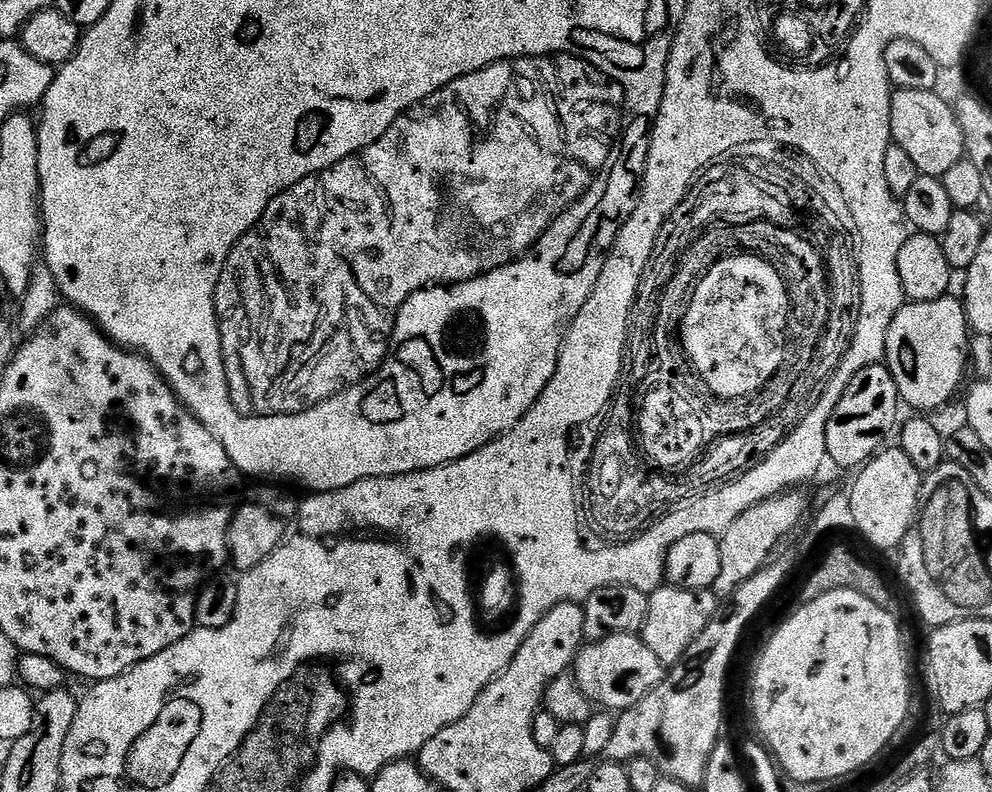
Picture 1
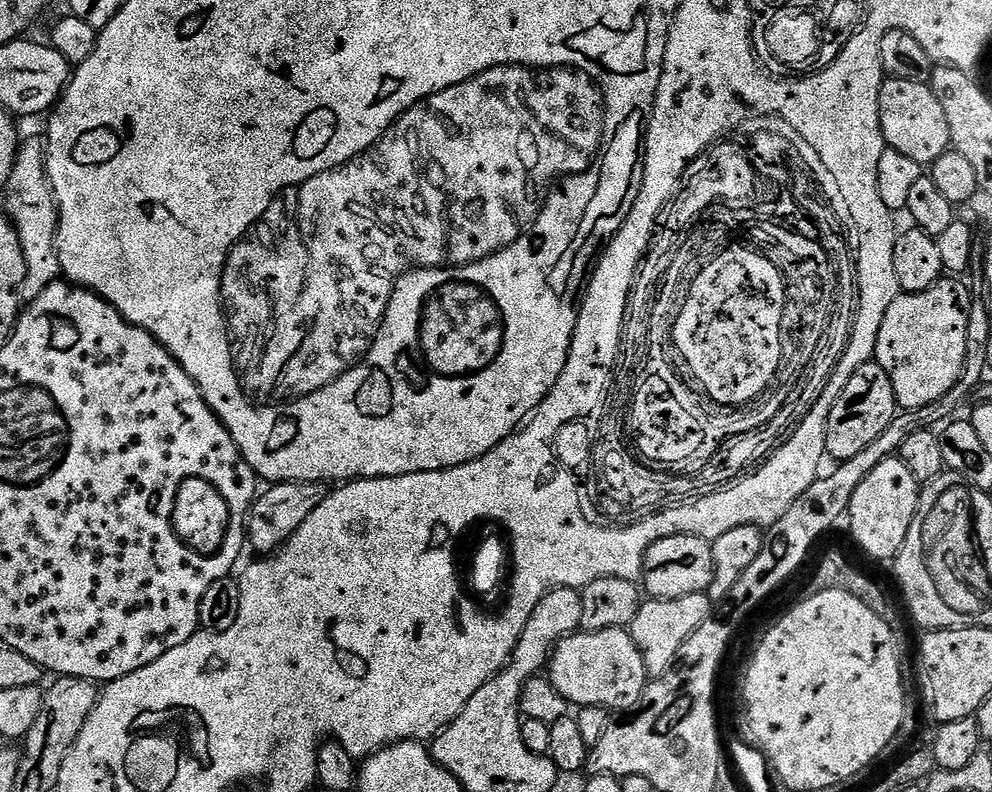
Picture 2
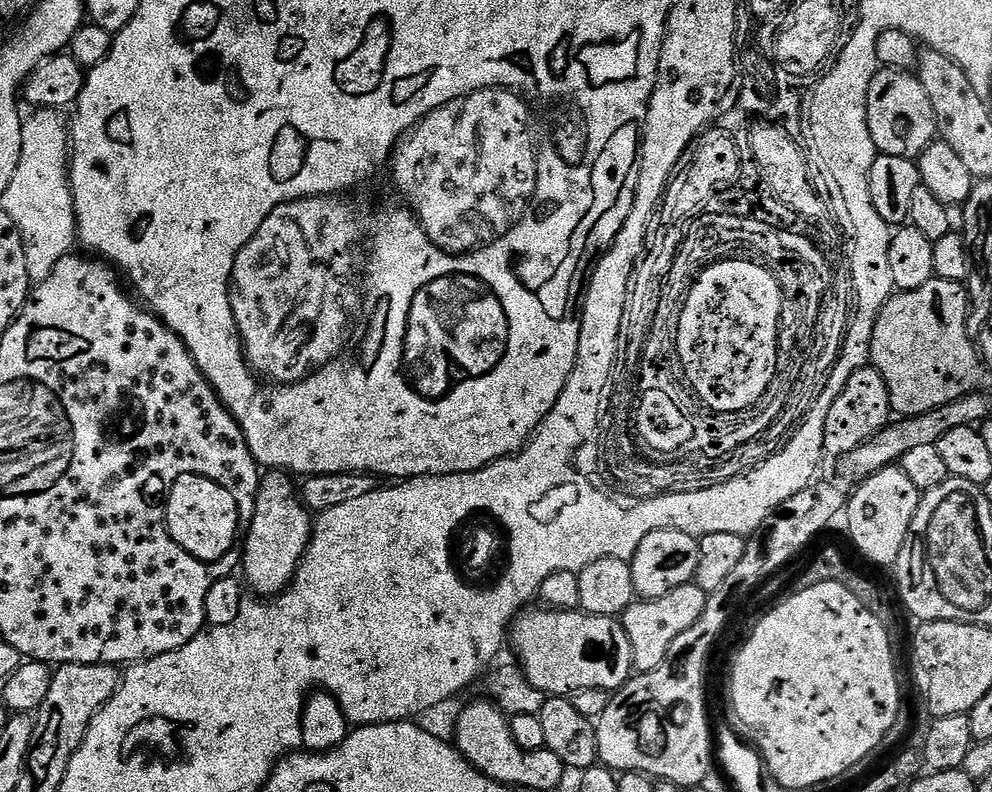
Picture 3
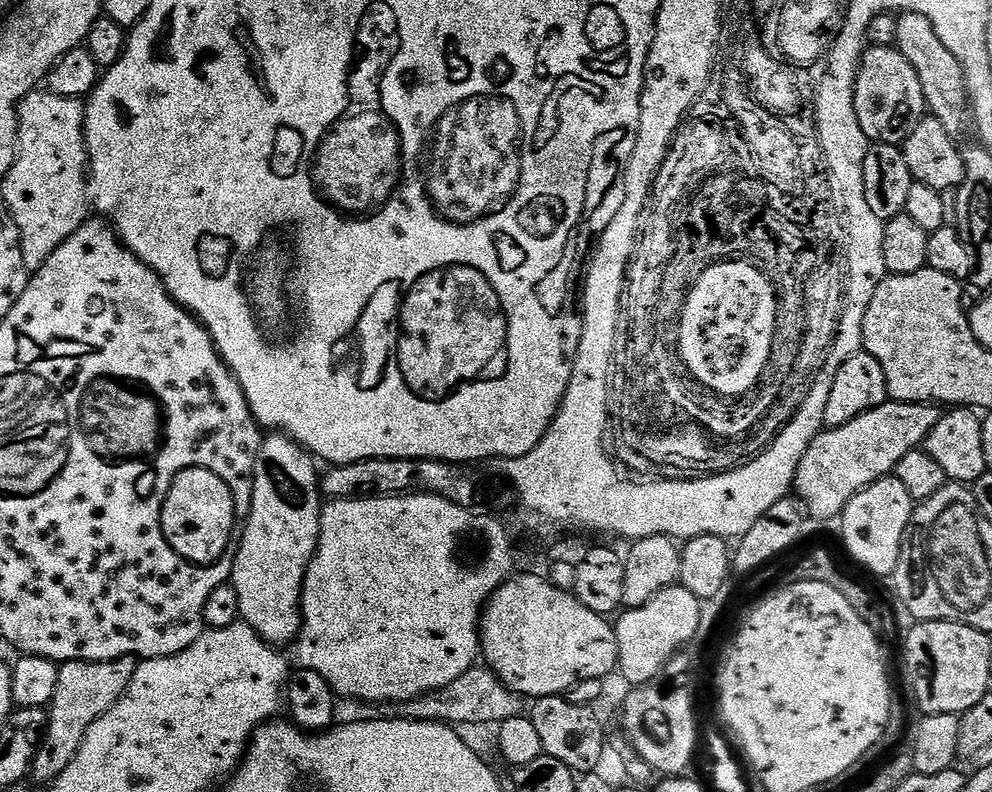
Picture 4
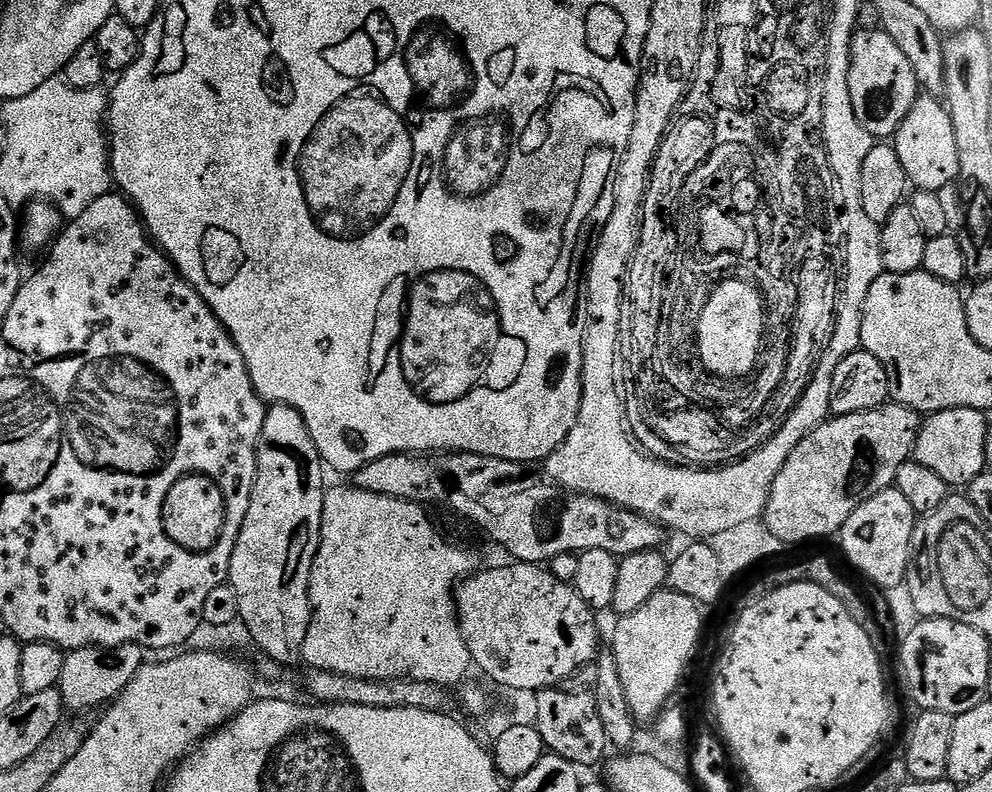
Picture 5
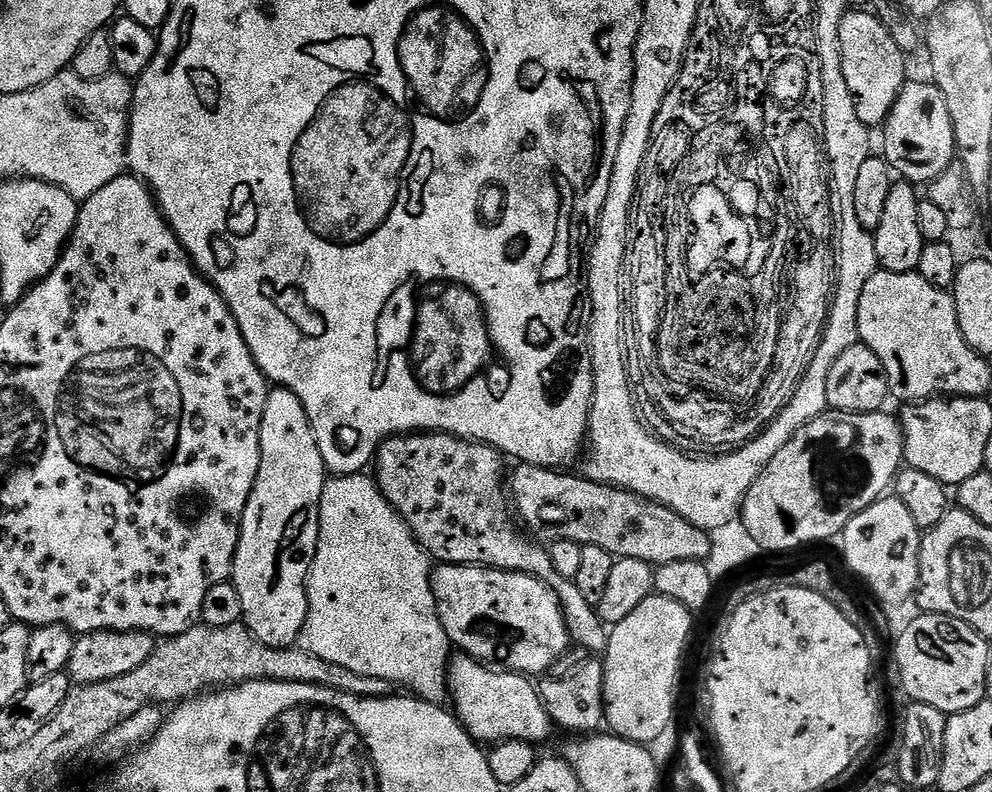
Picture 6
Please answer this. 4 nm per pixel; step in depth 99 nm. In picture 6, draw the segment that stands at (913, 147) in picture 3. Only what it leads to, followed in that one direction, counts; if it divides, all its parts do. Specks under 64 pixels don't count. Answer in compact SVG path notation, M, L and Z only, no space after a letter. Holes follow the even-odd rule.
M845 12L838 26L838 42L842 54L842 74L846 74L846 86L850 86L850 94L854 94L858 118L862 118L862 122L869 126L880 126L888 119L898 94L904 89L906 54L898 42L894 42L890 30L879 16L868 12Z

